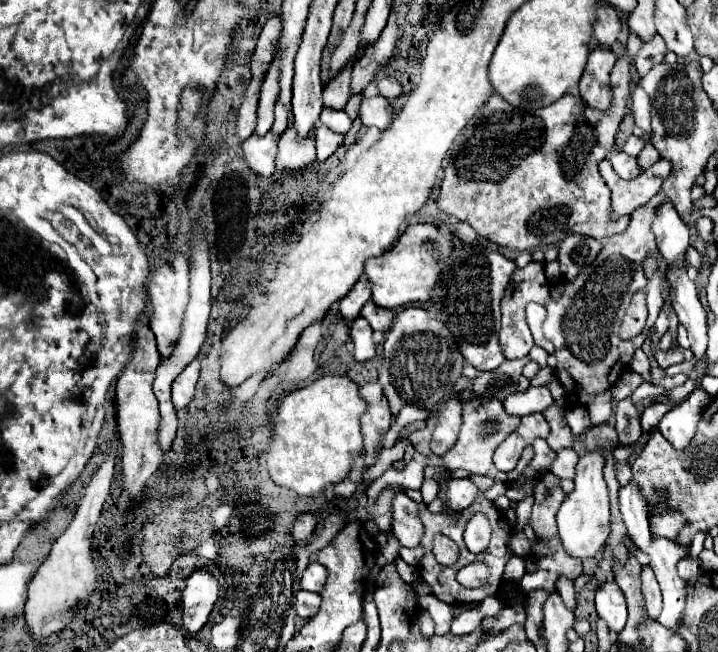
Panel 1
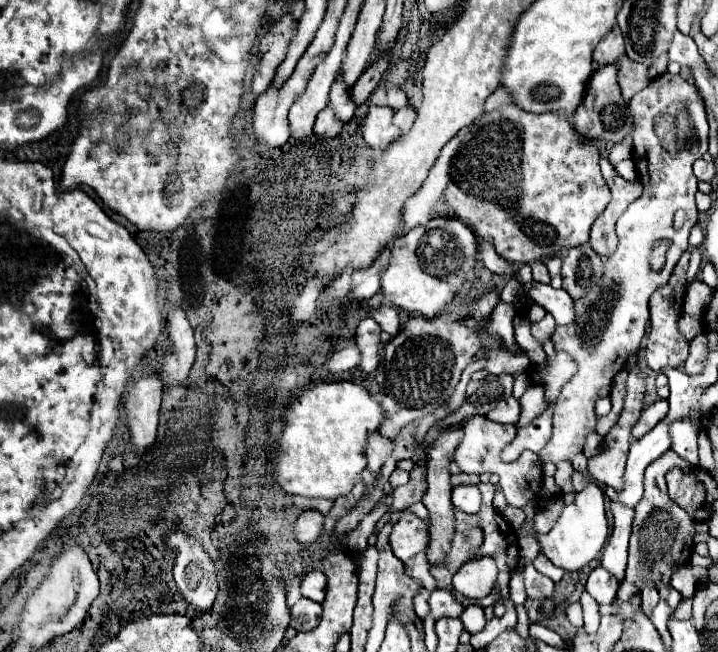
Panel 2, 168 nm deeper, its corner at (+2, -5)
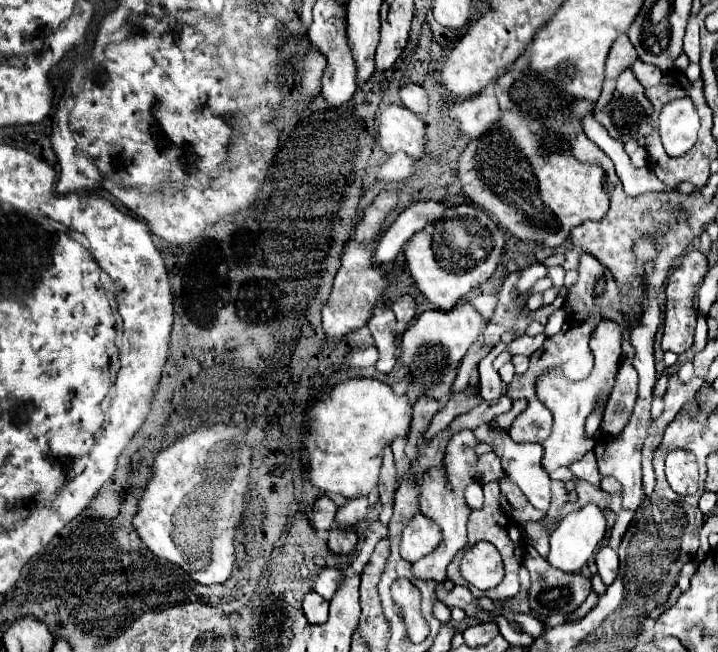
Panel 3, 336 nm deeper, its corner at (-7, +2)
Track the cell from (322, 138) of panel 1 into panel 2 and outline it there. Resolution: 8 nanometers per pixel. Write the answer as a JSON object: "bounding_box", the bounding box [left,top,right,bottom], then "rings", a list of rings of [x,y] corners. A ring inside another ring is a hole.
{"bounding_box":[314,105,344,139],"rings":[[[328,105],[322,113],[318,113],[318,119],[314,123],[314,133],[320,135],[320,137],[324,137],[324,139],[330,139],[330,137],[336,137],[340,133],[342,125],[344,123],[334,115],[332,107]]]}

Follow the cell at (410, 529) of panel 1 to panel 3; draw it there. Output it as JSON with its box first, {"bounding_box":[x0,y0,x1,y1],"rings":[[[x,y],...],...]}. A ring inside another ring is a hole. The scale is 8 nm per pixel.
{"bounding_box":[401,512,441,564],"rings":[[[417,512],[409,524],[403,528],[401,536],[401,556],[411,564],[419,558],[431,554],[441,540],[441,528],[421,512]]]}

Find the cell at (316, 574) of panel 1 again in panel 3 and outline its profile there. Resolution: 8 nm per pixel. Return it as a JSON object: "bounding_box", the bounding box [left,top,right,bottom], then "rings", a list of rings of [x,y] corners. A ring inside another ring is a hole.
{"bounding_box":[315,568,343,600],"rings":[[[321,568],[319,576],[315,578],[315,592],[319,596],[323,596],[325,600],[331,600],[331,596],[335,594],[335,590],[339,588],[343,578],[343,572],[337,568]]]}

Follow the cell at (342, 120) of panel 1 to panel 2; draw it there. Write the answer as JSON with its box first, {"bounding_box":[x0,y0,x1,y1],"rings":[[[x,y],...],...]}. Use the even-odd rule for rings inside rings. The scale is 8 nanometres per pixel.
{"bounding_box":[330,75,356,123],"rings":[[[338,75],[338,79],[334,81],[334,85],[330,89],[330,105],[344,123],[348,123],[352,119],[356,103],[354,103],[354,99],[350,99],[350,91],[346,91],[346,83],[342,83],[342,75]]]}

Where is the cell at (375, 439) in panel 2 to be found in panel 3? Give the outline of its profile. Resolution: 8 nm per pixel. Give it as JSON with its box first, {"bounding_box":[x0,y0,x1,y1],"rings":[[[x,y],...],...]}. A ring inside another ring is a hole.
{"bounding_box":[378,446,395,506],"rings":[[[391,446],[383,448],[383,466],[380,470],[378,488],[381,502],[385,506],[391,500],[391,496],[395,494],[395,462],[393,462]]]}

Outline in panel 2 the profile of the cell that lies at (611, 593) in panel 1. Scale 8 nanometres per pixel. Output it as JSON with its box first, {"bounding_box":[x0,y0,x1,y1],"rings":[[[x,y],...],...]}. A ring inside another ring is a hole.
{"bounding_box":[586,565,618,605],"rings":[[[602,565],[594,567],[588,575],[586,581],[586,591],[600,603],[600,605],[610,605],[616,599],[616,591],[618,591],[618,579],[614,579],[614,575],[610,575]]]}

